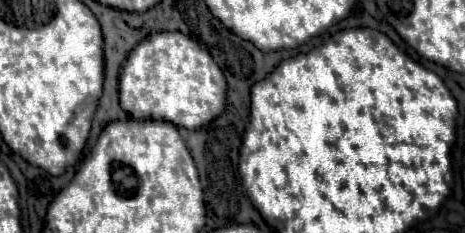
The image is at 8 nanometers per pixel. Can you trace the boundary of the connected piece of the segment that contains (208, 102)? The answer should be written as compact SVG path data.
M154 32L130 54L120 72L120 106L136 120L166 120L190 130L222 114L226 78L210 52L182 32Z

